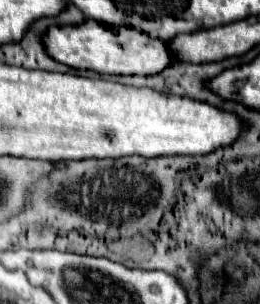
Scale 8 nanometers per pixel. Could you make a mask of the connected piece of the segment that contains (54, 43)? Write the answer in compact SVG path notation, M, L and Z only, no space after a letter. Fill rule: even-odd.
M87 19L75 27L51 27L43 37L47 53L75 69L91 69L103 75L153 75L175 63L167 41L149 37L131 27L113 27Z

